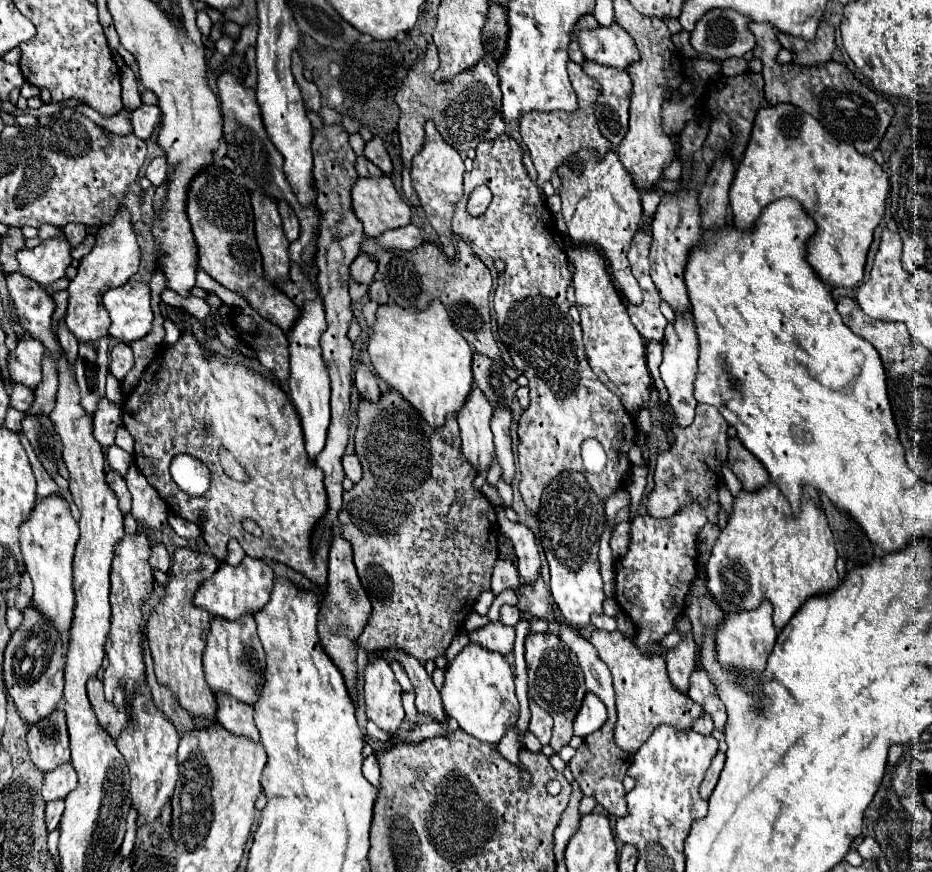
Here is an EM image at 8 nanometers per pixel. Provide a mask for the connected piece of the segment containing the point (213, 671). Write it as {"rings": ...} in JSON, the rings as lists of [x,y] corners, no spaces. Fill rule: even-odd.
{"rings":[[[242,616],[236,622],[212,618],[212,628],[204,650],[204,674],[210,690],[214,694],[232,696],[244,704],[256,704],[260,698],[260,686],[264,684],[264,672],[266,652],[258,638],[254,616]]]}

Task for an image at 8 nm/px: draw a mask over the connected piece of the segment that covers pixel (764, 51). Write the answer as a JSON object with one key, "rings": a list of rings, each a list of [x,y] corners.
{"rings":[[[752,22],[748,28],[756,38],[754,56],[760,58],[764,64],[764,70],[762,70],[764,82],[766,82],[764,94],[772,106],[794,104],[798,108],[804,108],[804,112],[820,120],[822,126],[836,140],[852,144],[860,154],[872,154],[878,148],[894,116],[894,108],[888,100],[884,100],[880,94],[872,92],[868,86],[856,80],[852,72],[838,62],[828,62],[818,68],[796,68],[794,64],[784,64],[784,66],[776,64],[774,58],[782,48],[776,38],[776,30],[766,23],[755,22]]]}

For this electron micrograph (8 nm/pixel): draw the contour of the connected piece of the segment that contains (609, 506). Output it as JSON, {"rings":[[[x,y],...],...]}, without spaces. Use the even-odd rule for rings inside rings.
{"rings":[[[618,488],[616,494],[612,494],[608,500],[606,500],[606,520],[608,520],[608,526],[614,528],[616,526],[616,516],[622,508],[628,508],[630,506],[630,494],[626,488]]]}

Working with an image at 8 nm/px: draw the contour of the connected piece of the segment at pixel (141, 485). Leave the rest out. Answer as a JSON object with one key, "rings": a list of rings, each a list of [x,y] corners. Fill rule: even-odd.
{"rings":[[[136,466],[128,470],[126,484],[132,494],[132,516],[136,522],[148,530],[164,530],[168,526],[168,508],[164,500],[158,500],[158,494]]]}

